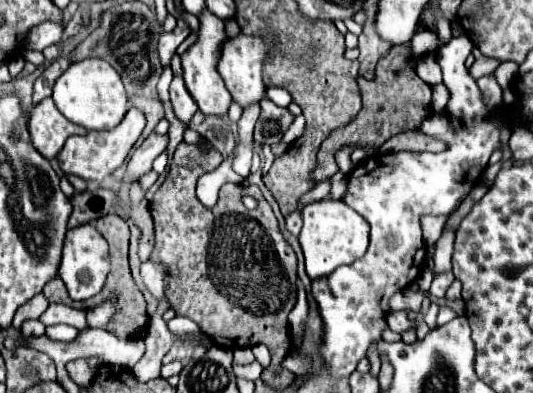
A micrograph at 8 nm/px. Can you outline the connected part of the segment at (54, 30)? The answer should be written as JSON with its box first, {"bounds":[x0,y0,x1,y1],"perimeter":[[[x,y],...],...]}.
{"bounds":[27,23,63,51],"perimeter":[[[43,23],[43,25],[37,25],[29,31],[27,35],[27,49],[37,49],[37,51],[43,51],[45,47],[49,45],[55,45],[59,43],[61,39],[61,33],[63,33],[63,27],[59,23]]]}

